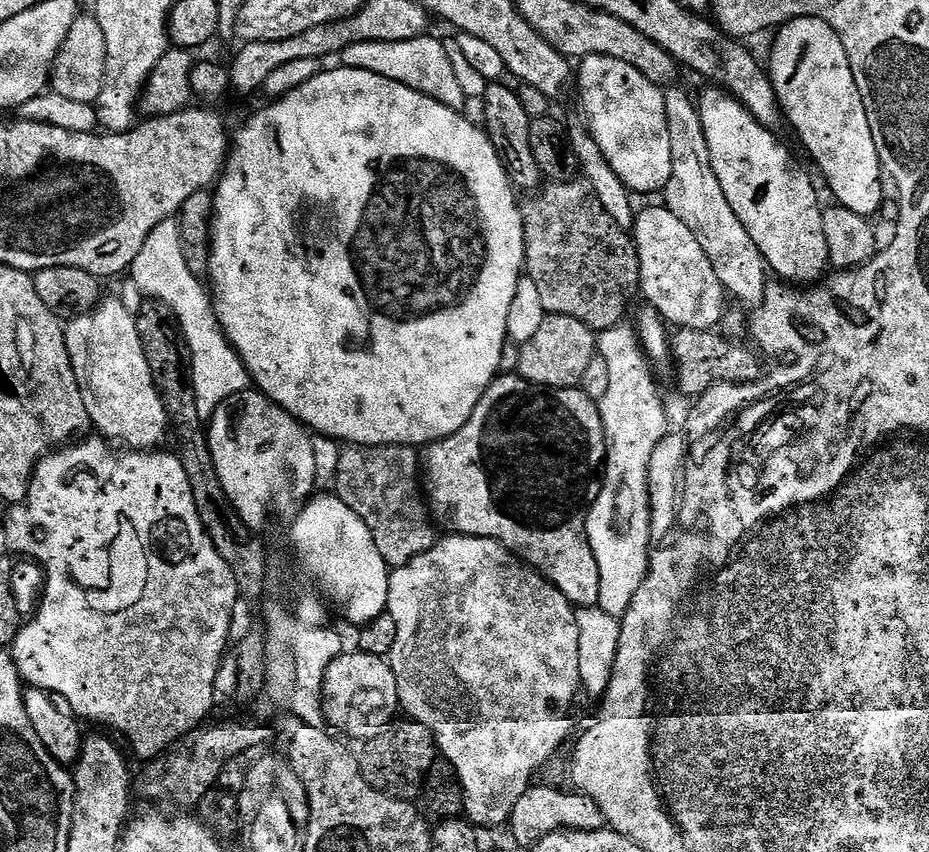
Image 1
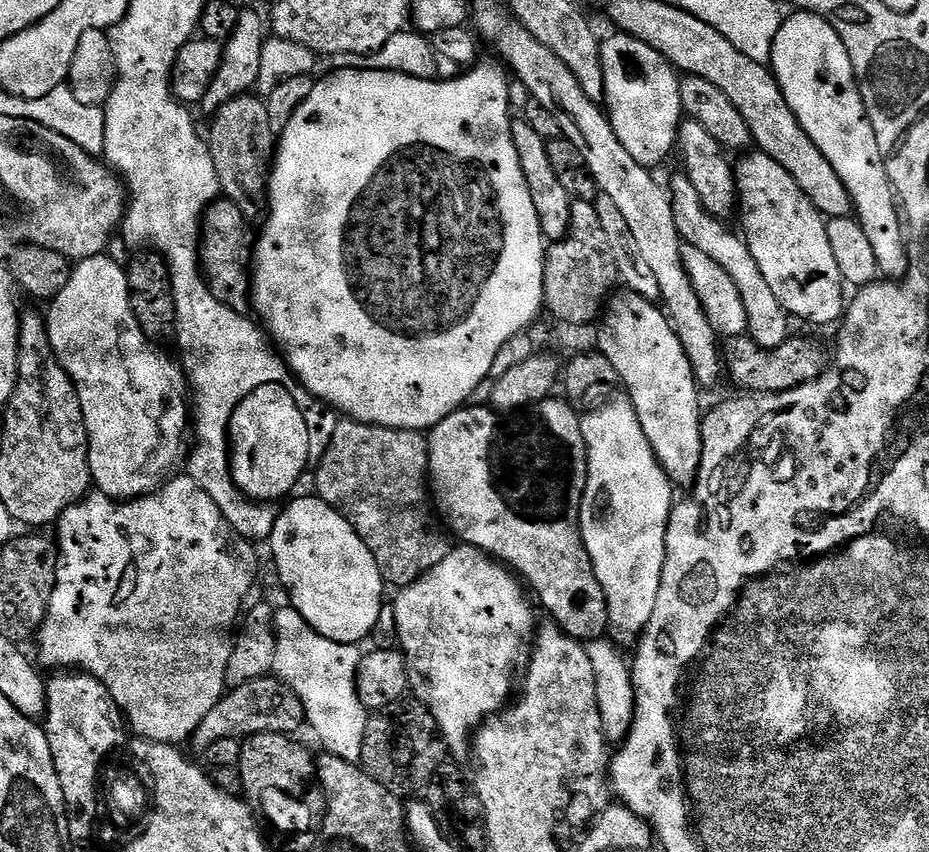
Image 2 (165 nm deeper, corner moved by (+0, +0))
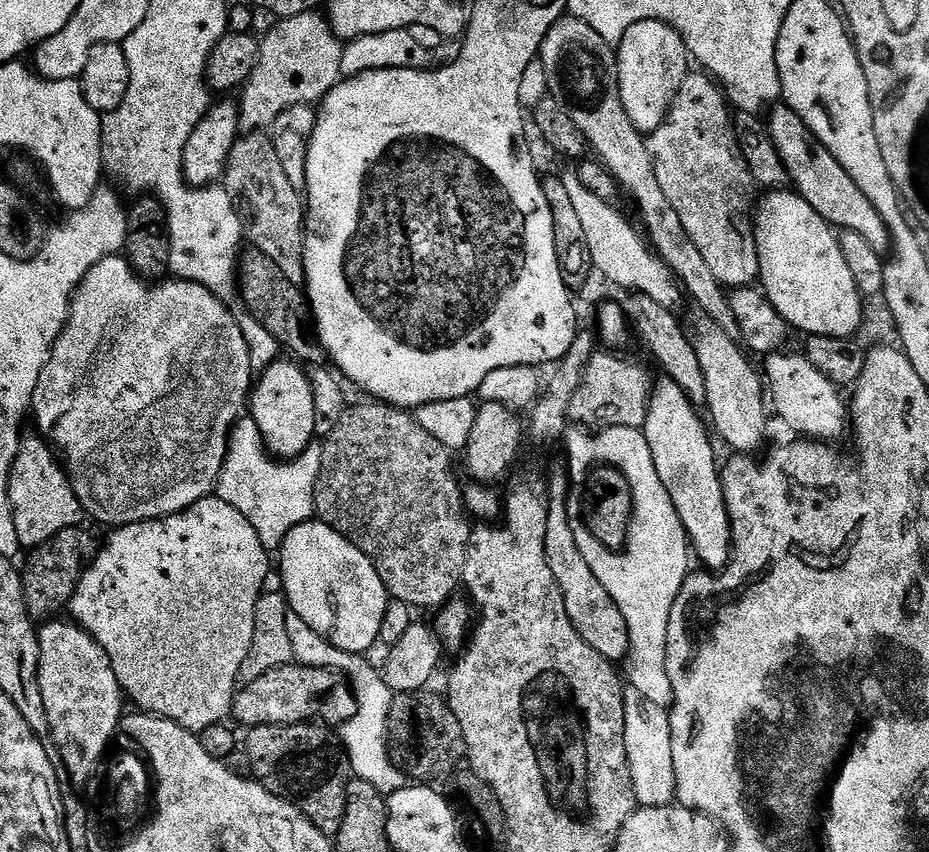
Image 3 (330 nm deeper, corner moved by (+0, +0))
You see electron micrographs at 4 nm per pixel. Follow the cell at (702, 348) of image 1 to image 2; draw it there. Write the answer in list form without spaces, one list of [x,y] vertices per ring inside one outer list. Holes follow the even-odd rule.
[[[747,334],[727,337],[722,344],[722,364],[726,369],[726,376],[729,376],[738,387],[745,388],[748,391],[745,393],[748,394],[756,392],[780,392],[780,394],[787,394],[790,390],[794,390],[806,382],[814,382],[822,375],[829,363],[829,349],[827,352],[818,341],[807,340],[804,336],[793,335],[786,342],[782,342],[782,346],[778,346],[777,348],[758,346],[758,342],[754,342],[751,336]]]

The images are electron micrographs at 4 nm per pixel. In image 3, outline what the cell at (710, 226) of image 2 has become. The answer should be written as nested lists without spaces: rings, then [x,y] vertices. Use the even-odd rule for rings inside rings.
[[[787,351],[773,352],[762,364],[762,372],[770,385],[770,404],[801,437],[821,442],[836,442],[850,428],[850,408],[840,397],[841,389],[813,366],[807,355],[787,356]]]

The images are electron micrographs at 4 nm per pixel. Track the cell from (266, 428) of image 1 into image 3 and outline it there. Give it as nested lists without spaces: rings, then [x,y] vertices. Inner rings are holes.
[[[278,358],[259,373],[250,393],[250,419],[258,426],[264,445],[277,458],[300,456],[313,443],[318,413],[308,373],[295,359]]]

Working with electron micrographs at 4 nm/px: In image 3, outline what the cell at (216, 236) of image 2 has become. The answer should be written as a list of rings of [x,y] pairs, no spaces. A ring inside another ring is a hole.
[[[249,247],[247,251],[238,260],[238,287],[248,313],[258,318],[258,322],[262,322],[262,326],[274,334],[281,349],[295,357],[301,365],[327,365],[328,351],[320,345],[313,321],[306,318],[306,296],[301,285],[290,282],[290,278],[286,278],[282,269],[266,254],[262,254],[262,250]]]

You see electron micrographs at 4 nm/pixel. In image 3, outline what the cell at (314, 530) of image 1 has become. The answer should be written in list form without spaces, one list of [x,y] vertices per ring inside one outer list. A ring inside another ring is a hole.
[[[313,518],[294,526],[294,530],[286,534],[278,559],[280,580],[284,583],[282,592],[287,597],[289,609],[298,614],[298,618],[302,618],[310,630],[318,630],[318,634],[322,634],[322,638],[326,638],[339,652],[368,654],[372,647],[377,647],[382,630],[382,614],[386,614],[390,597],[382,578],[378,578],[378,570],[374,570],[370,558],[366,558],[358,546],[354,546],[330,525]]]

